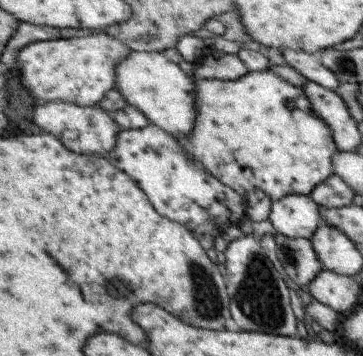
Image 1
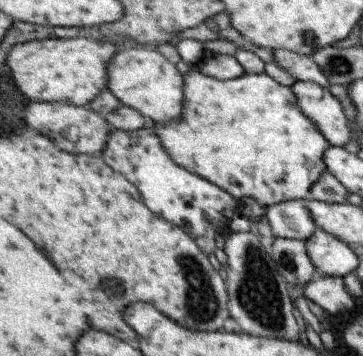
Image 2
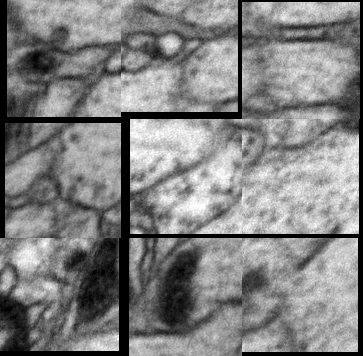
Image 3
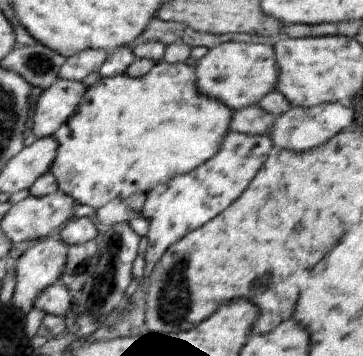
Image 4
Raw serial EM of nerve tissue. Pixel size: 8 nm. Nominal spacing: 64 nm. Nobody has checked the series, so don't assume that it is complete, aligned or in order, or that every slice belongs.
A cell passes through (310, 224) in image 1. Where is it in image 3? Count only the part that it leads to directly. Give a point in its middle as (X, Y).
(81, 229)

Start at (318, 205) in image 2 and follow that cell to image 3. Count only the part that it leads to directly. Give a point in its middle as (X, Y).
(29, 225)

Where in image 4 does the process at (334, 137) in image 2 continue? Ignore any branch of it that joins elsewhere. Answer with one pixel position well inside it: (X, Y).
(55, 106)

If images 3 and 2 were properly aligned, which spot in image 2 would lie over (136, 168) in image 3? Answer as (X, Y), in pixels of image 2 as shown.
(235, 172)

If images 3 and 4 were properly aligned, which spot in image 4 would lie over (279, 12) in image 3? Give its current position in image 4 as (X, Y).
(283, 10)

